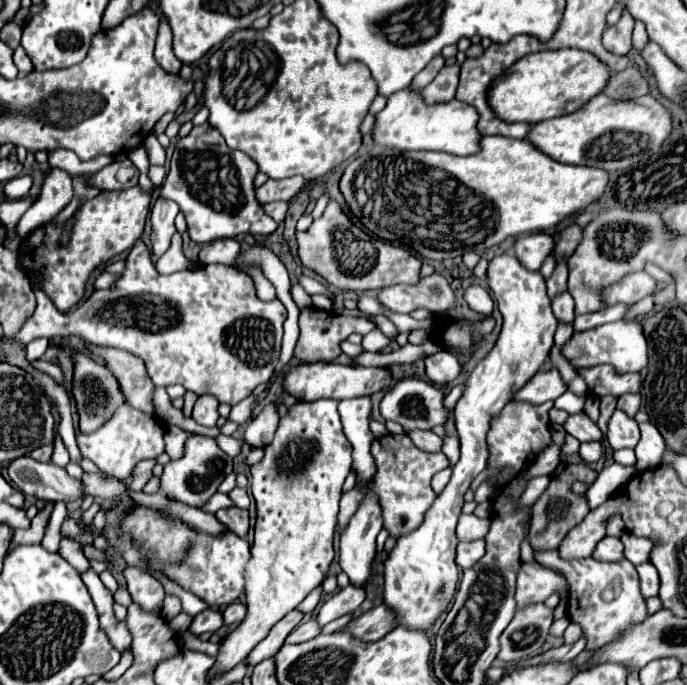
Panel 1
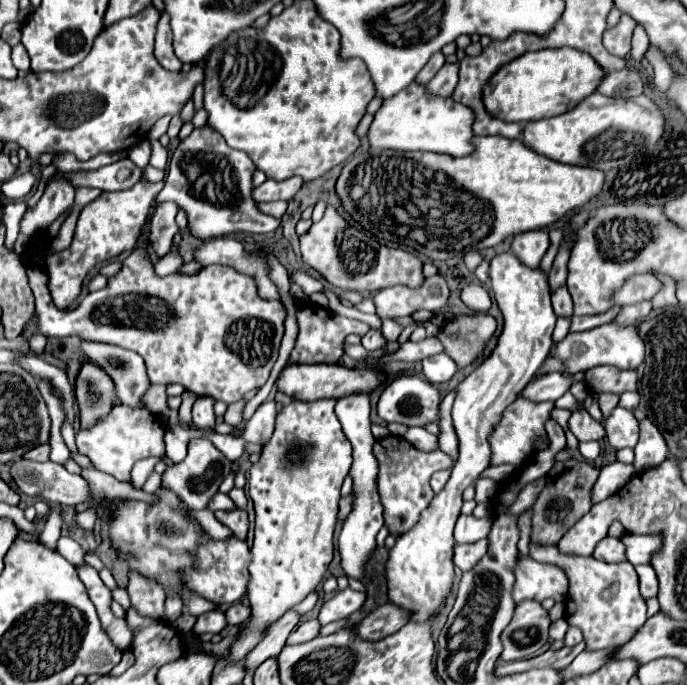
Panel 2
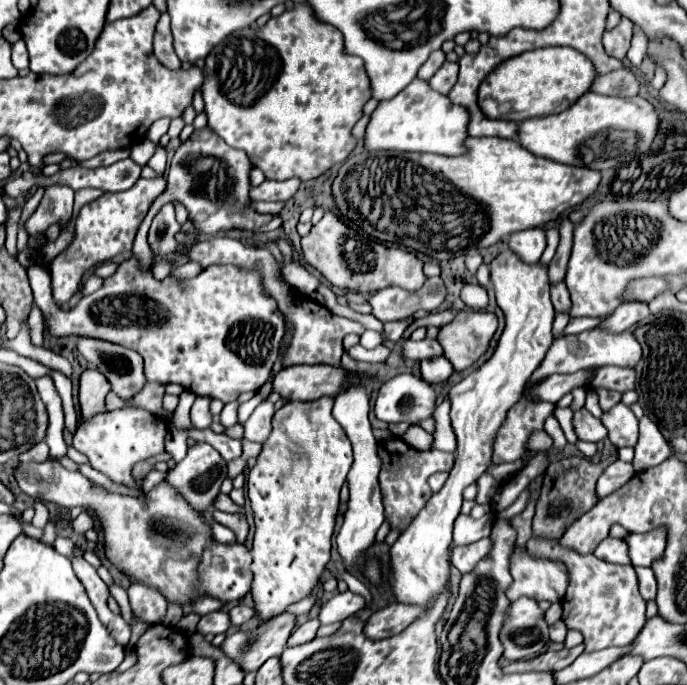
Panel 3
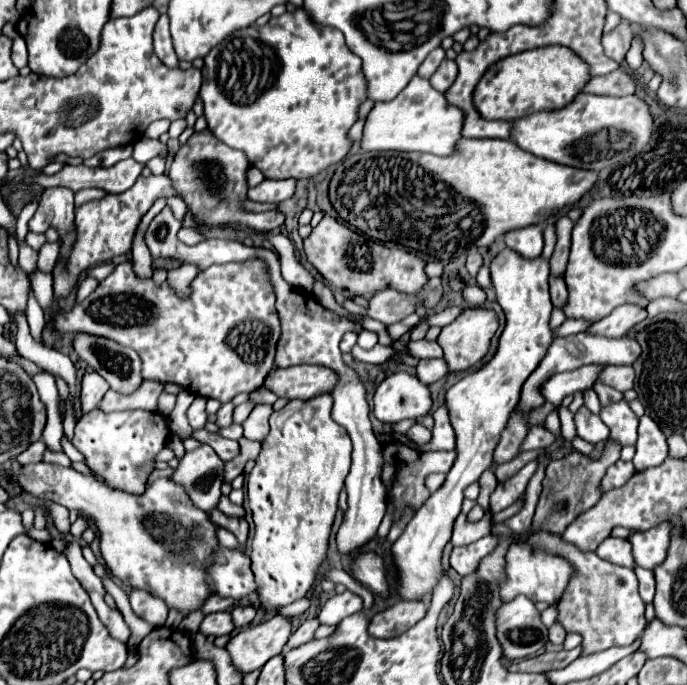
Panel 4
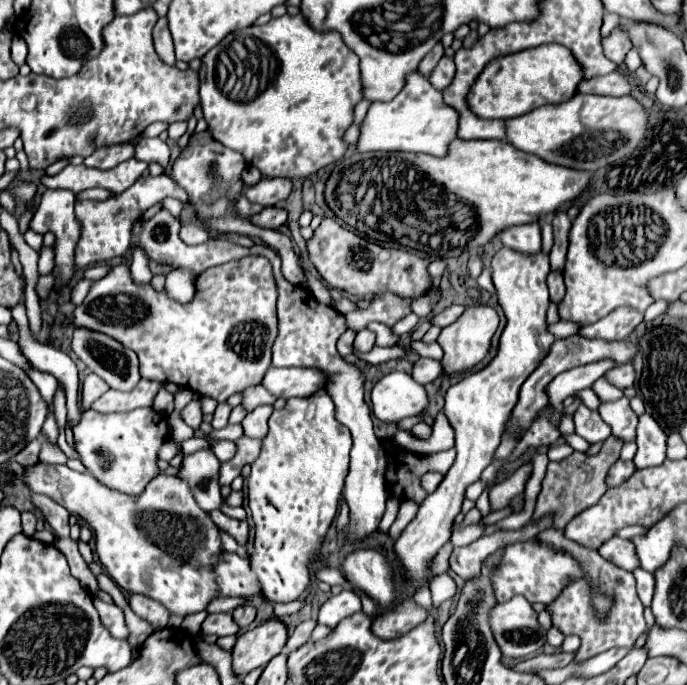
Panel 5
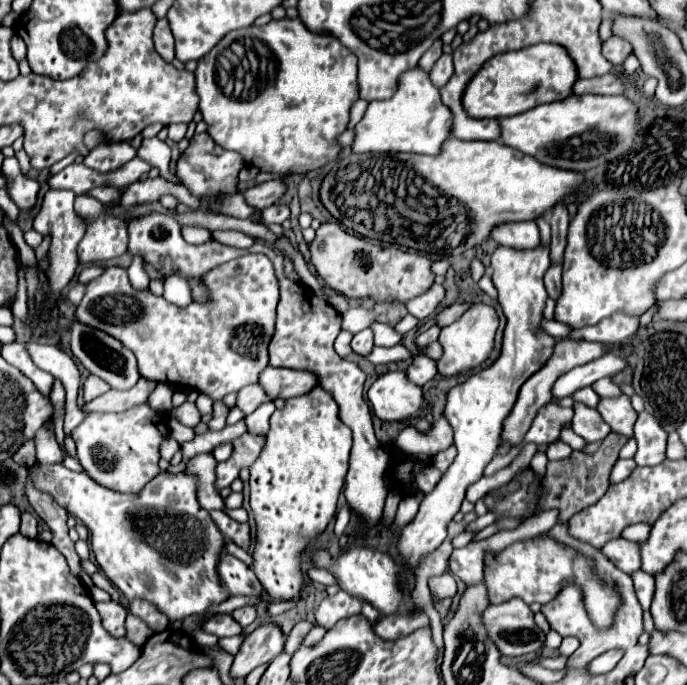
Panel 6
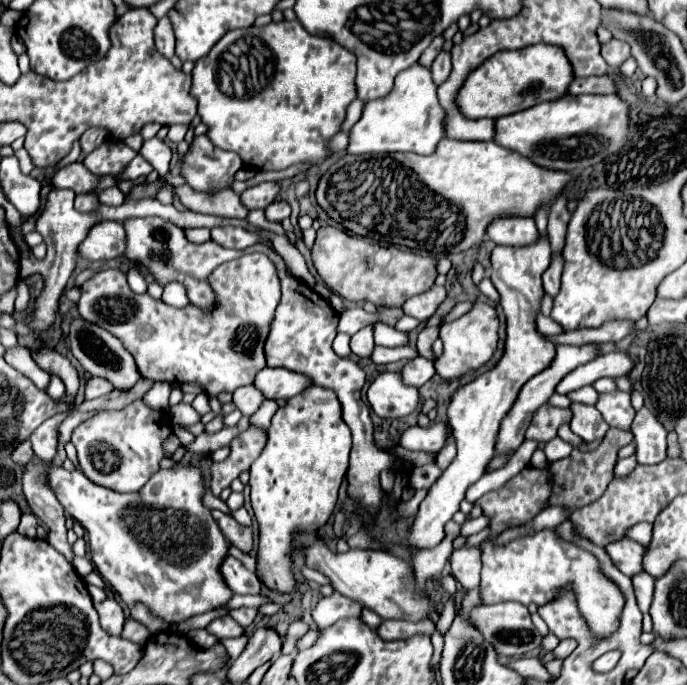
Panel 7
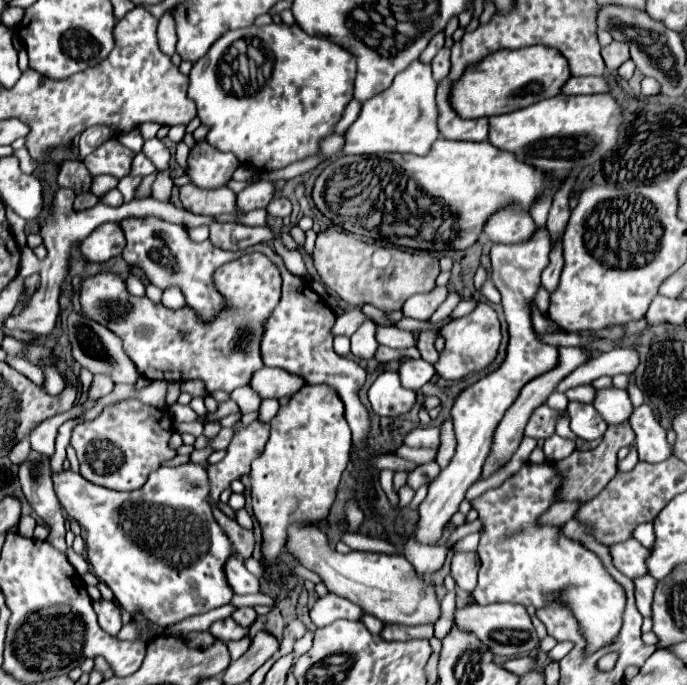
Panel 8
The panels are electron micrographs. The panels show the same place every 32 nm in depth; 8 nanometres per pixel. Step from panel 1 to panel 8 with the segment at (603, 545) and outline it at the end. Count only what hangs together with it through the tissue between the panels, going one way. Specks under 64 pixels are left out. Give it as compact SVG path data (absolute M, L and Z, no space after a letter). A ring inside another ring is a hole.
M626 540L620 544L610 546L612 550L612 558L614 558L614 566L626 574L628 578L640 578L648 574L646 568L646 558L648 558L648 548L644 548L638 540Z

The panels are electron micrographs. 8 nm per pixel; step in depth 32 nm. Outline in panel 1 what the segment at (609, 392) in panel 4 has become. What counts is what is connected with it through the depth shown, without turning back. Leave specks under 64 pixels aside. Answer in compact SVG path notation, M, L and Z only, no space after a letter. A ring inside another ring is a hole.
M602 396L600 398L600 420L598 420L598 426L602 428L602 432L606 434L606 424L608 424L608 420L610 420L610 416L612 416L612 412L614 412L614 408L616 408L616 400L618 398L614 398L614 396Z

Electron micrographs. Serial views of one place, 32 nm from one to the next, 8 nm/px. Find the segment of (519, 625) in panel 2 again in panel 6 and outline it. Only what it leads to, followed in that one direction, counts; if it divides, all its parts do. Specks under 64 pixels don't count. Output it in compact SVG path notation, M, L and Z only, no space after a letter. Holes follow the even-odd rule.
M522 600L492 604L482 612L488 638L502 656L526 656L542 648L544 634L532 618L532 610Z

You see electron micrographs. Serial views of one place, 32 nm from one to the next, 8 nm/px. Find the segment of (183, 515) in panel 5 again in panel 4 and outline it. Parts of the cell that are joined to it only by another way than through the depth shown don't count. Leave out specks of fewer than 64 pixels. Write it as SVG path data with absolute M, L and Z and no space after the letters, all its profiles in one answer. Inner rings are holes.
M38 462L38 464L22 466L18 480L20 480L20 486L28 490L32 496L48 498L56 504L66 506L68 510L78 510L84 518L88 518L94 524L100 540L100 556L108 572L114 578L118 578L122 584L150 592L152 596L164 600L168 608L178 610L180 614L190 614L200 610L204 602L214 594L206 564L212 552L220 546L216 538L216 526L212 520L208 520L208 526L206 526L208 514L196 508L192 500L188 500L188 494L184 492L184 488L180 488L180 484L176 484L172 478L158 478L152 484L148 484L142 496L134 496L134 494L108 488L106 484L98 482L92 474L80 474L66 466Z

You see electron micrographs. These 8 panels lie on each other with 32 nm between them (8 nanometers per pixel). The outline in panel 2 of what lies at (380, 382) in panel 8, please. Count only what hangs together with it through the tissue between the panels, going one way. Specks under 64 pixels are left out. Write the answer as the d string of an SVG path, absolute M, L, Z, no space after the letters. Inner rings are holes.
M400 374L392 382L384 384L376 410L384 422L400 422L406 426L424 426L426 422L438 422L438 404L440 404L438 390L430 382L426 382L424 378L418 378L414 374Z

